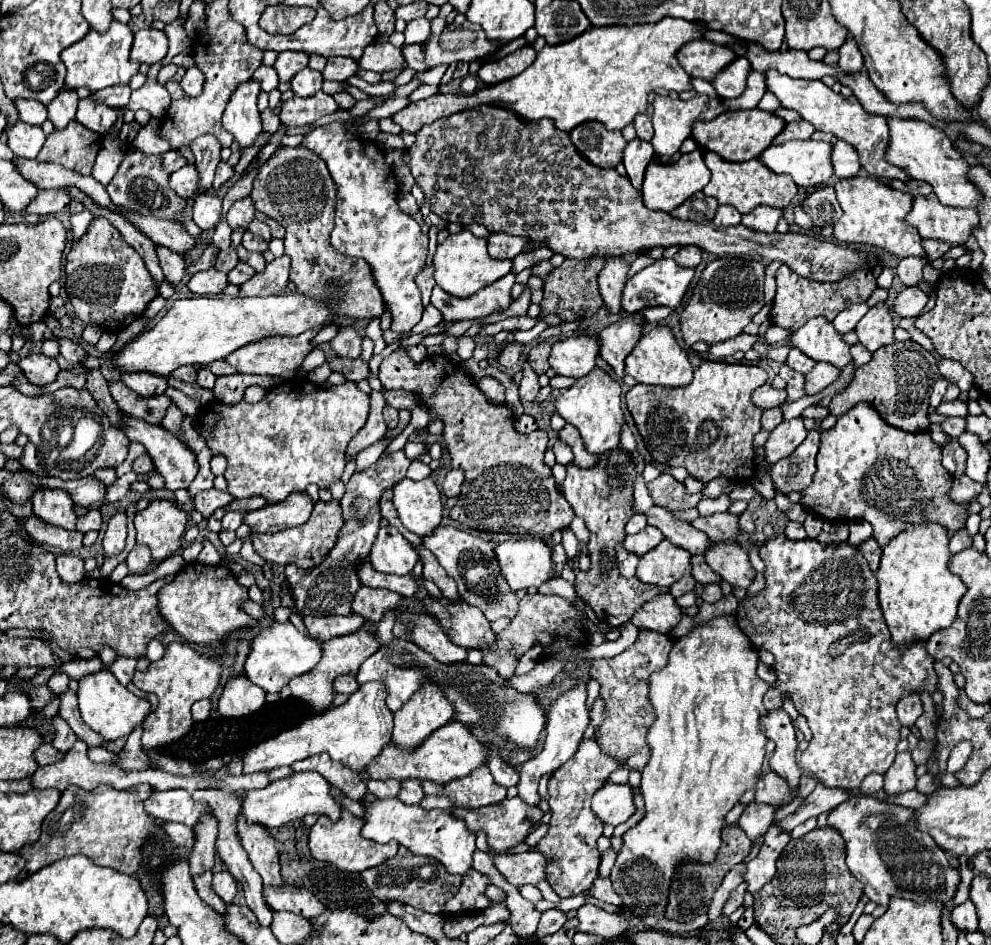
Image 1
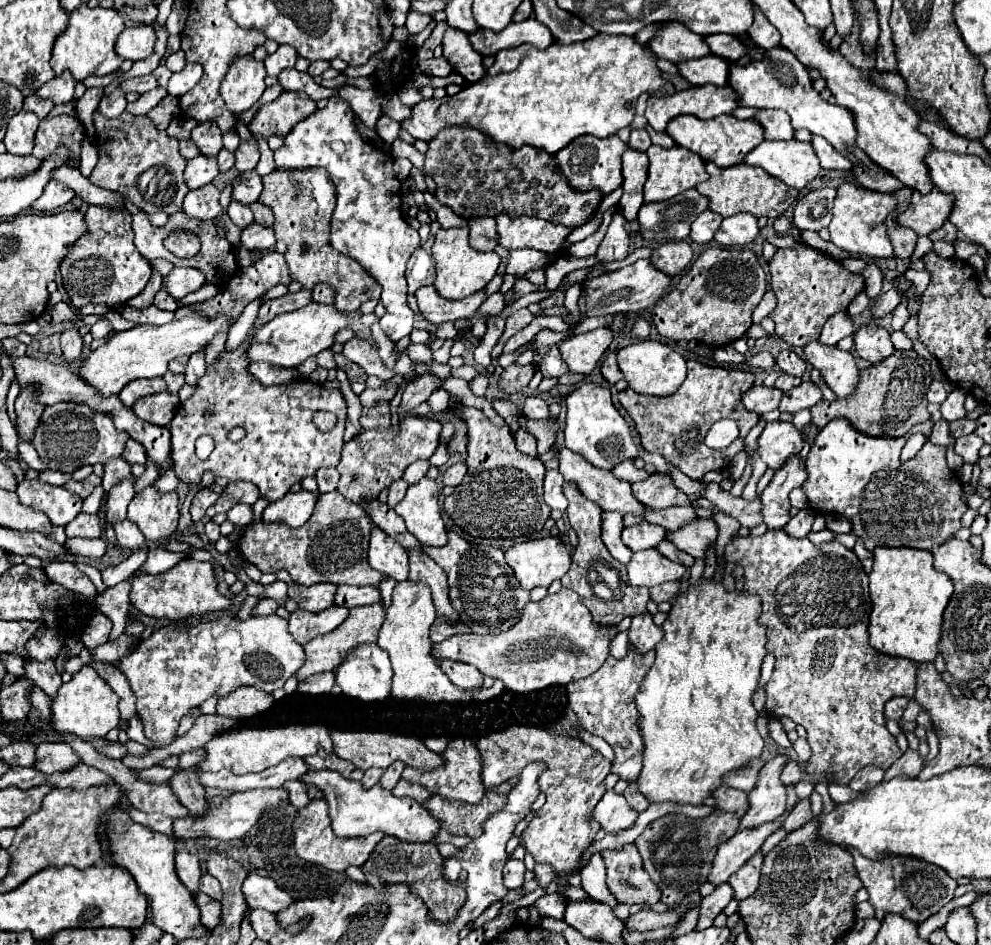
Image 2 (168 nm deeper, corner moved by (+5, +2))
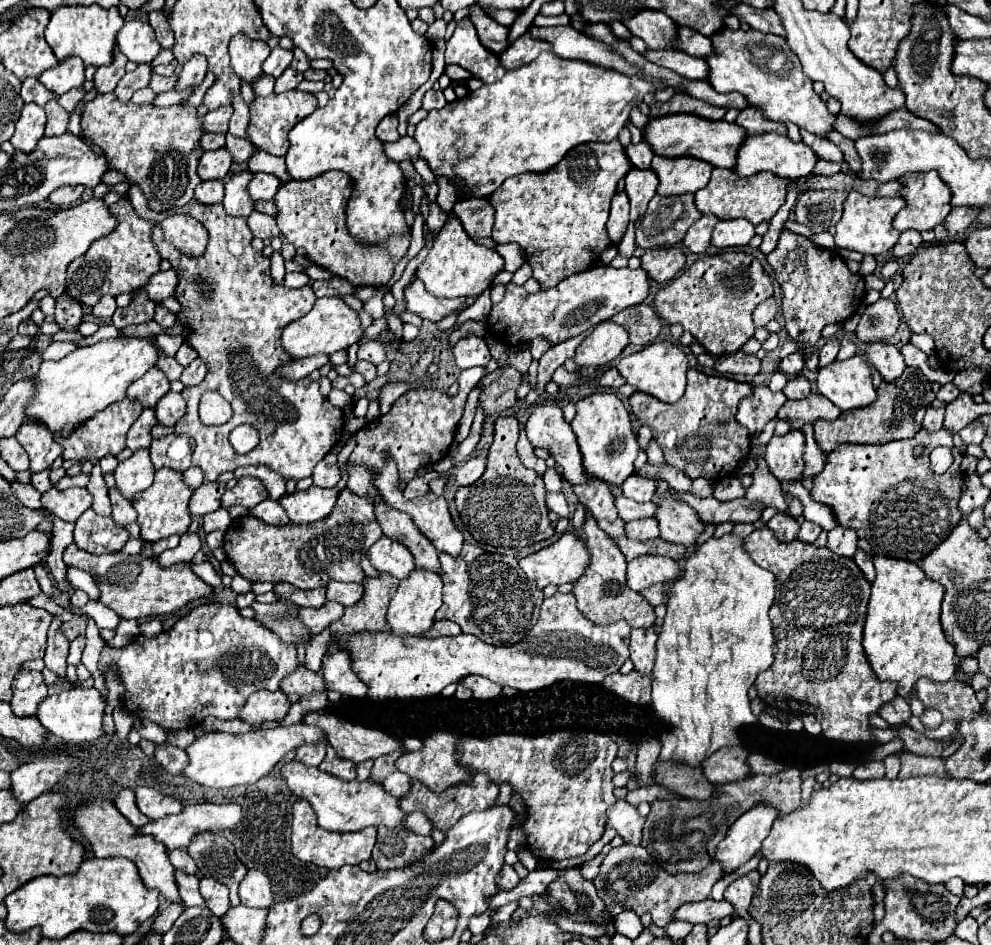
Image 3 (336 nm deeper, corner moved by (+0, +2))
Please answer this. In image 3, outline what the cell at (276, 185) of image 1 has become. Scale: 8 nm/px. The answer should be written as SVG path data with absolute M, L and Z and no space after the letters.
M327 171L307 181L287 181L273 197L277 205L277 225L291 245L305 249L311 263L331 271L341 279L347 279L353 287L387 285L393 277L395 265L409 249L409 239L391 239L391 243L387 241L375 247L357 243L345 225L345 207L349 195L351 179L343 171Z

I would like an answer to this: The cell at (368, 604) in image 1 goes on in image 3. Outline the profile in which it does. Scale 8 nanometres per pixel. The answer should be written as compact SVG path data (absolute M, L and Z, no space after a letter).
M339 581L327 583L327 599L343 603L345 607L351 607L359 599L363 599L363 593L365 593L363 587L357 583L339 583Z

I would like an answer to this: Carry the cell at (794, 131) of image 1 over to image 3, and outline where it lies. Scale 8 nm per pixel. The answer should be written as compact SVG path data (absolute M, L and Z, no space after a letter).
M747 107L739 113L739 117L735 119L735 123L739 123L741 127L747 129L749 135L763 135L763 133L779 133L779 135L787 135L787 127L781 123L775 123L771 119L765 119L759 111L755 111L755 107Z

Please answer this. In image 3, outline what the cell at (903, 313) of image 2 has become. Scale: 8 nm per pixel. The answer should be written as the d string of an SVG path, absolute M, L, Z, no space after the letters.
M911 331L911 333L909 333L909 341L911 341L915 347L921 349L921 351L925 351L927 355L933 353L933 339L931 336L913 333L913 331Z

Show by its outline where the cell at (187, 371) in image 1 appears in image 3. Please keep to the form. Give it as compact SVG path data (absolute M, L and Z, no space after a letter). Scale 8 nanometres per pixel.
M183 343L183 345L181 345L181 349L179 349L179 351L177 351L177 355L175 355L177 363L179 363L179 365L183 365L183 367L187 367L195 357L197 357L197 351L195 351L189 343Z

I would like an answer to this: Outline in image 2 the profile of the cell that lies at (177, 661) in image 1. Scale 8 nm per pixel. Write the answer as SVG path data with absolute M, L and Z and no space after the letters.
M220 615L212 621L200 621L196 625L168 625L156 629L148 639L140 641L136 649L122 657L118 669L126 675L134 695L136 711L144 725L144 733L156 747L166 747L174 741L180 719L194 707L200 707L208 697L224 697L242 685L258 687L272 693L284 687L286 679L292 677L304 663L304 649L288 633L288 621L278 615L238 619L238 615Z

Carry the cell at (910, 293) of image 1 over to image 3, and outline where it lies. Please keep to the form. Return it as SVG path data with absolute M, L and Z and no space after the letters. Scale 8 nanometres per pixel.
M879 299L873 305L867 305L861 321L855 329L857 337L865 343L889 341L899 327L899 311L893 299Z

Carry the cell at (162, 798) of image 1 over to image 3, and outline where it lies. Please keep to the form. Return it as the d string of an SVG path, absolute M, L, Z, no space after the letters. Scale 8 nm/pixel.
M137 787L135 799L137 799L137 807L141 809L141 813L145 813L151 819L159 819L171 813L183 811L183 805L177 799L163 795L161 791L153 787Z

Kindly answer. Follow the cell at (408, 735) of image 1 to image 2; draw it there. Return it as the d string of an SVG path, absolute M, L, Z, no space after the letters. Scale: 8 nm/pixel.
M402 581L402 583L396 583L394 587L394 593L392 593L392 603L388 607L388 615L386 615L386 621L380 629L380 637L378 637L378 645L382 649L388 651L390 655L390 661L392 661L392 671L394 671L394 677L392 677L392 695L396 699L418 699L418 701L428 701L428 703L438 703L438 701L448 701L448 703L458 703L458 701L472 701L472 693L476 693L478 689L474 691L462 691L458 687L454 687L450 683L450 679L446 679L446 675L442 673L442 669L436 665L436 661L430 657L430 649L432 649L432 641L428 637L428 629L432 625L432 621L436 619L436 611L434 611L434 603L432 603L432 593L430 593L430 587L426 583L414 583L414 581Z

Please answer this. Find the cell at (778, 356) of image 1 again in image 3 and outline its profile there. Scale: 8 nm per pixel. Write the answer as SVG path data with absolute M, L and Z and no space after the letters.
M737 351L733 355L723 355L717 359L715 369L719 373L743 373L743 375L757 375L761 371L761 359L755 355L747 355Z

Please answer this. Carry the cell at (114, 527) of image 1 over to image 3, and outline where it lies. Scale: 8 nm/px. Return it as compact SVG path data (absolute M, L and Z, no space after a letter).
M135 451L133 457L119 463L115 469L115 481L125 499L135 499L137 493L147 489L153 483L153 463L149 451Z

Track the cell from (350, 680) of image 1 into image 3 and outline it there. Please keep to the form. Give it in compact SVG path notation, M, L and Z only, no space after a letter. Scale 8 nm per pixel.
M299 667L295 673L291 673L289 677L285 677L281 681L281 689L283 693L297 693L297 695L315 695L315 693L325 693L327 687L323 687L323 677L319 673L307 671L303 667Z

